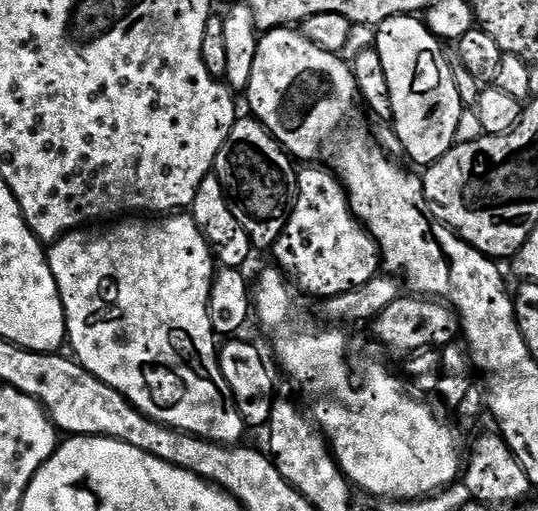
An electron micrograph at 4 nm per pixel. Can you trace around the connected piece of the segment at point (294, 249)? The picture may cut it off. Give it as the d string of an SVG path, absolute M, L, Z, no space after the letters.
M311 163L298 170L295 208L291 210L285 231L273 246L273 254L274 264L296 286L299 284L311 297L326 299L369 283L369 279L380 272L381 258L379 244L352 215L342 181L330 168L318 169L317 166Z

